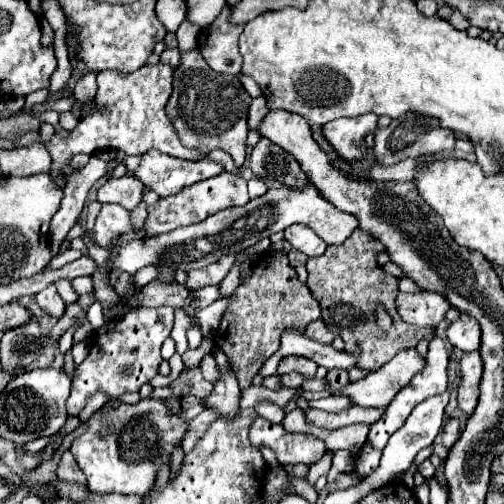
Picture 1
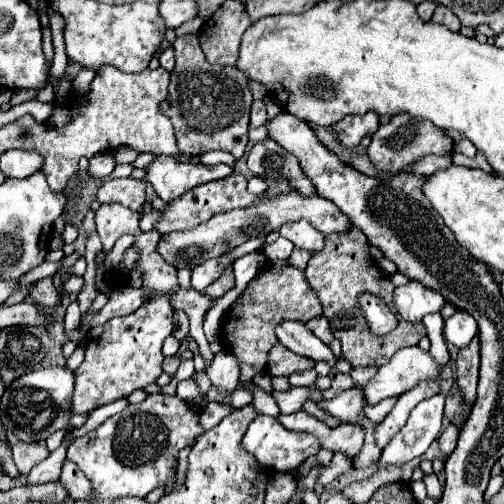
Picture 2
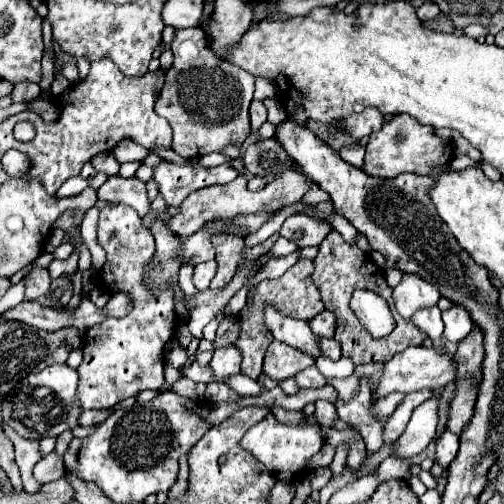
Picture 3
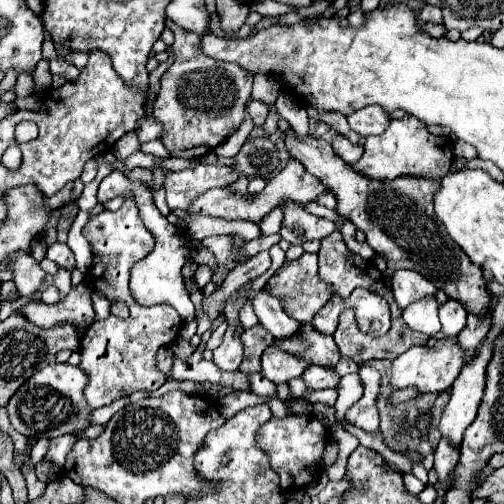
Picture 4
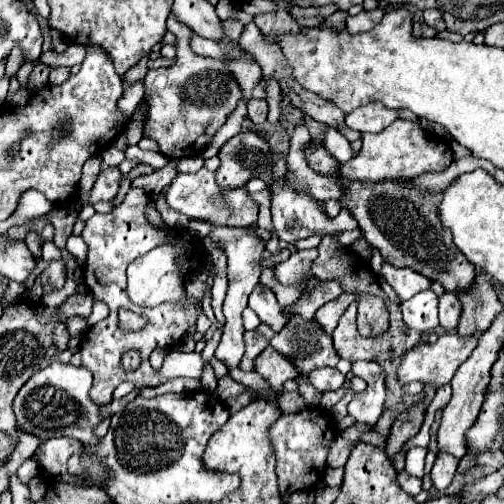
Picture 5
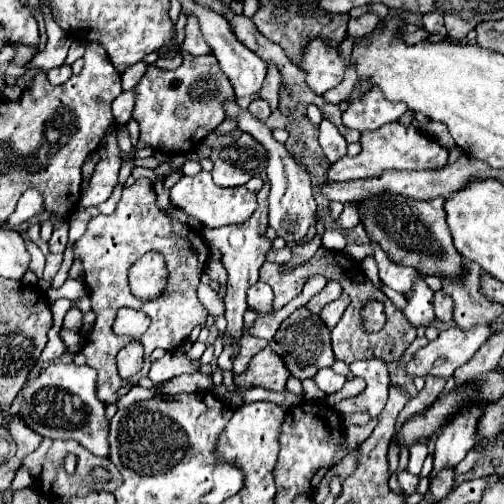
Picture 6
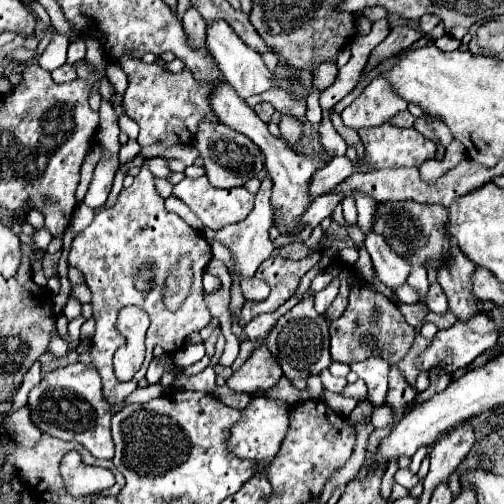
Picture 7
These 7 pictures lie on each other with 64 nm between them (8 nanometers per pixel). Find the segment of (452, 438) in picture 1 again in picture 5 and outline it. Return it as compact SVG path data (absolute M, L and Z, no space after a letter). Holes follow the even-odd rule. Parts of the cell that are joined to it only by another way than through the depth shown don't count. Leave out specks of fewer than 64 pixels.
M438 454L436 464L434 464L432 472L430 472L430 476L432 476L432 488L436 492L446 490L450 486L450 482L452 482L454 474L456 474L456 468L458 468L458 460L454 456L450 456L450 454Z

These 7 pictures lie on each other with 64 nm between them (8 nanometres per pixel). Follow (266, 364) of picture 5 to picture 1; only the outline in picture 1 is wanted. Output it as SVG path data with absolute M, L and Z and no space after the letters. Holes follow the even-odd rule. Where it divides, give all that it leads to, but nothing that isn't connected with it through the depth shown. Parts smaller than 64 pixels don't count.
M286 356L286 358L282 358L280 364L278 364L278 374L282 376L282 374L288 374L288 372L300 372L300 374L304 374L306 378L314 378L316 368L318 368L318 366L316 366L312 360L304 358L304 356Z

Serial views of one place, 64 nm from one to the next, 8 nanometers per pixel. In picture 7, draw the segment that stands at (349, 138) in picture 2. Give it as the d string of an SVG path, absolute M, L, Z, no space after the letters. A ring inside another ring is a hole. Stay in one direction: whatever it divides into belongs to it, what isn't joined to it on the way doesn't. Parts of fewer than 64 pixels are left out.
M378 74L340 116L346 126L358 130L364 126L380 126L396 112L406 110L406 106L408 102L392 92L386 74Z

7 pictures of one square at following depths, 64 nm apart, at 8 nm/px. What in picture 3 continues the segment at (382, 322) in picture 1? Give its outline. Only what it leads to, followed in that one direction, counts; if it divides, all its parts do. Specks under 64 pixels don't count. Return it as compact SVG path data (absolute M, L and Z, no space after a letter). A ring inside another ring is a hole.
M357 289L352 295L350 308L354 310L356 318L362 318L362 326L374 338L382 338L390 334L396 326L386 300L370 290Z

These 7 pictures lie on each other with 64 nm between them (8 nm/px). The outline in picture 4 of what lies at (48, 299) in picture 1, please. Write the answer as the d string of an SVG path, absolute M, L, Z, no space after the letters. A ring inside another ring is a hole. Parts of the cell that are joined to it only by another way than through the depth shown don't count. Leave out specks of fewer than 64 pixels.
M18 252L16 256L12 256L12 260L14 262L8 266L8 270L12 272L12 278L14 278L18 292L22 296L28 296L28 294L40 290L46 272L40 270L40 266L32 258L32 254L30 252Z

